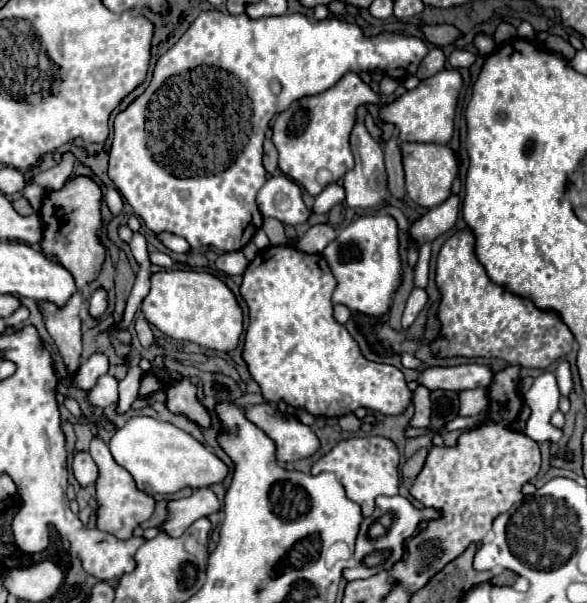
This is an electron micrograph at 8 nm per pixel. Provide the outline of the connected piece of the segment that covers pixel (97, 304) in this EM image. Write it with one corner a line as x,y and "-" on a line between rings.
97,288
91,296
89,296
89,308
87,308
87,312
89,312
89,316
93,318
93,320
101,320
103,316
105,316
105,312
107,312
107,292
105,292
105,288

